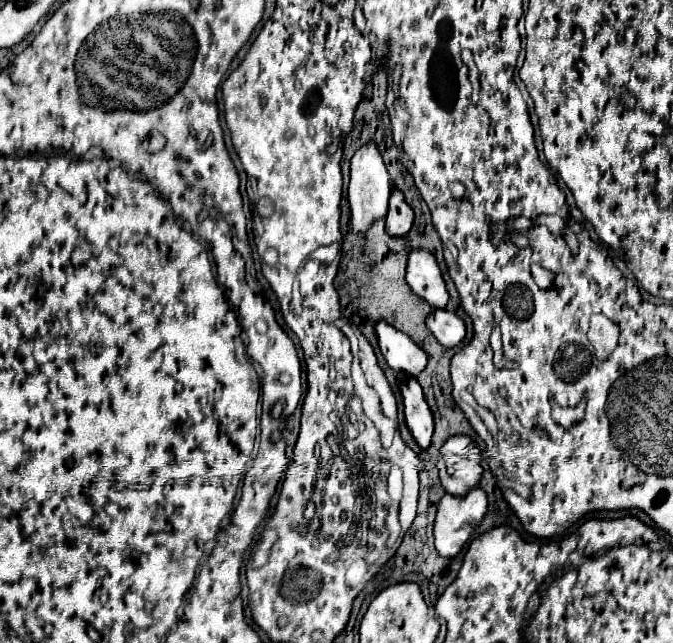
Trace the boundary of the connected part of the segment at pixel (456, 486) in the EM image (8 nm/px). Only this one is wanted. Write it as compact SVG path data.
M443 459L437 461L437 469L439 469L439 477L441 477L445 491L451 495L465 495L467 491L475 489L475 485L481 479L481 471L483 471L481 465L477 461L471 461L471 459L457 461L453 465L453 475L447 473Z

